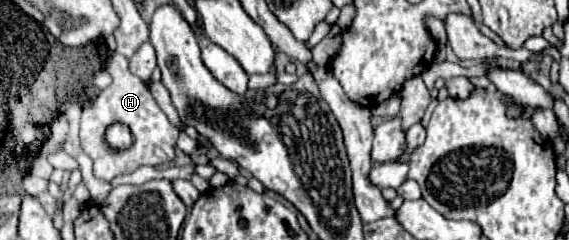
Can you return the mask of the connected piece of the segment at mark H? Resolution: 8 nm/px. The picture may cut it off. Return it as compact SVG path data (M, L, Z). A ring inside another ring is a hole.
M111 53L107 63L111 63L113 83L107 89L103 89L99 93L99 97L91 105L87 105L87 109L83 109L79 137L81 137L83 151L95 163L93 175L97 179L111 181L117 175L133 173L141 165L153 165L155 167L155 165L161 165L161 163L169 163L175 157L175 141L179 137L179 131L169 123L167 115L155 103L147 85L127 69L127 59L125 57L121 57L117 53ZM111 123L123 123L131 129L135 141L129 149L117 151L117 149L111 149L105 143L105 129Z

